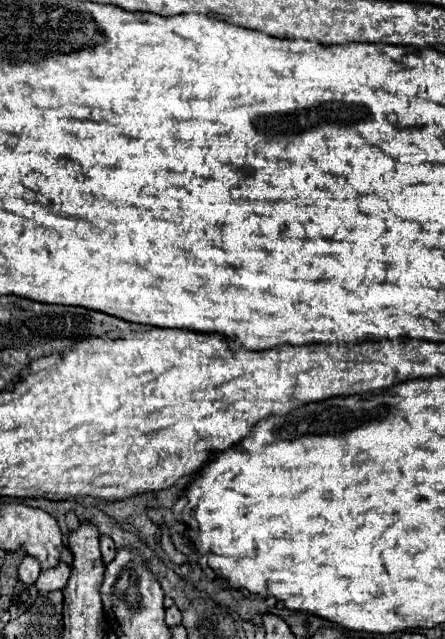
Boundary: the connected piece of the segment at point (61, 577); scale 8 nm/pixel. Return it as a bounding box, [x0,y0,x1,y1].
[35,562,69,592]

